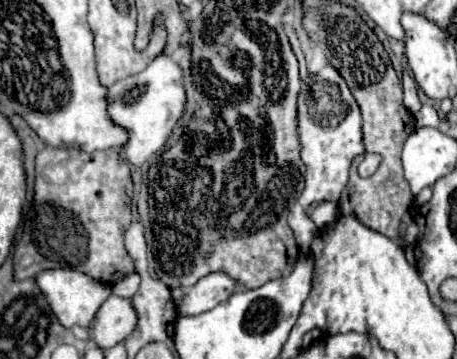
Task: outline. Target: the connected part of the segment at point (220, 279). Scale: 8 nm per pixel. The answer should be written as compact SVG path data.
M223 272L207 274L201 278L195 286L187 288L183 292L181 302L177 302L177 316L195 316L201 312L207 312L227 300L233 294L235 280L231 280Z

